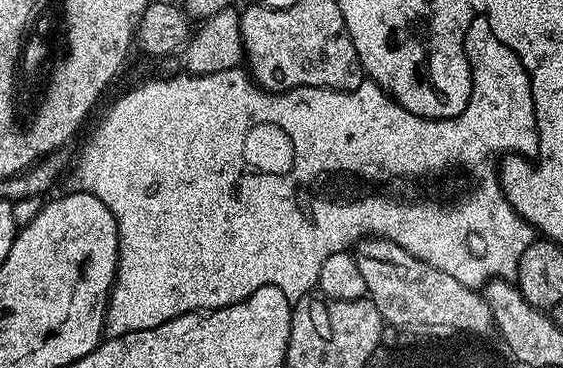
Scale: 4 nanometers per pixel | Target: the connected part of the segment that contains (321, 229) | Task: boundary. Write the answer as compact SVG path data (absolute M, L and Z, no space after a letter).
M477 16L467 27L465 44L471 47L474 54L481 53L481 61L474 60L471 65L473 95L463 112L440 119L420 117L407 111L368 79L362 80L358 89L348 91L323 89L319 85L266 91L258 87L252 76L241 67L200 75L161 77L158 81L145 81L130 93L123 94L106 111L105 118L90 135L77 161L77 170L69 177L68 186L70 190L95 195L95 199L99 199L99 203L103 203L103 207L107 207L117 220L117 274L113 276L113 287L109 290L109 306L103 311L104 336L122 337L131 331L159 327L184 313L234 305L264 285L279 287L290 302L295 302L317 289L319 271L323 271L323 263L327 263L330 255L346 252L368 236L383 237L415 255L415 259L444 271L446 275L451 275L451 279L459 279L468 286L481 287L494 279L516 278L519 259L523 259L523 251L527 251L529 244L535 240L535 230L514 211L505 197L495 161L493 165L493 156L496 153L533 155L538 152L533 92L523 63L515 51L511 51L511 47L507 47L495 31L491 31L491 23L485 17Z

